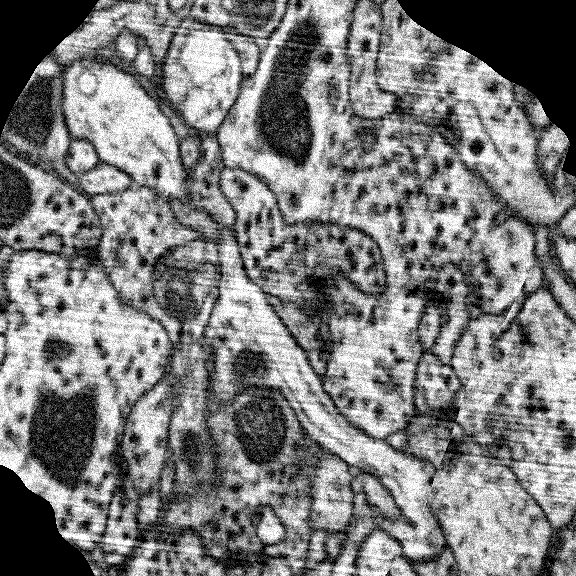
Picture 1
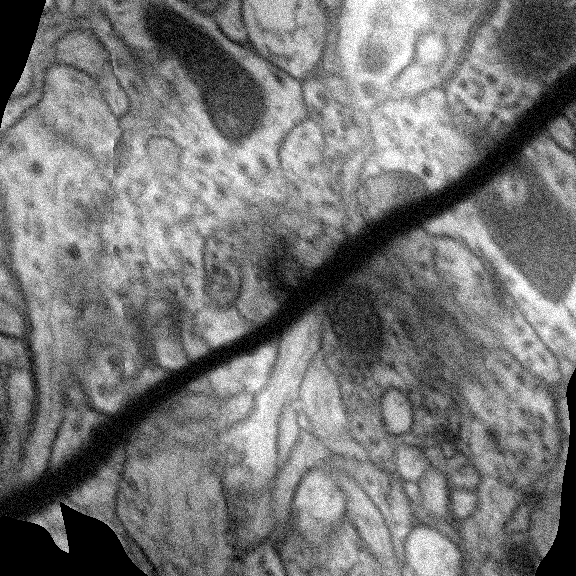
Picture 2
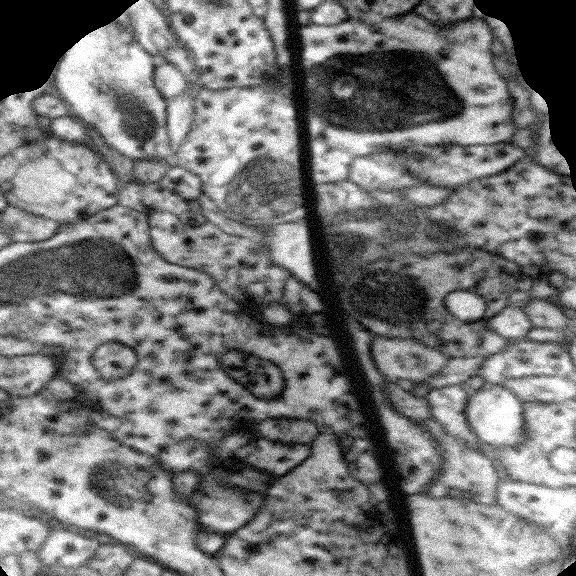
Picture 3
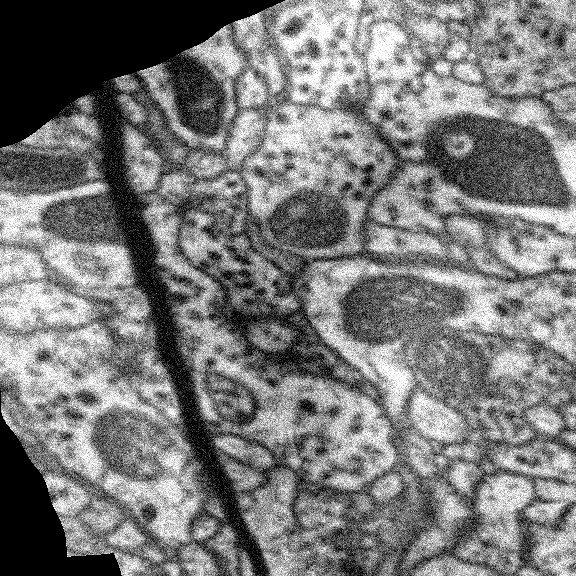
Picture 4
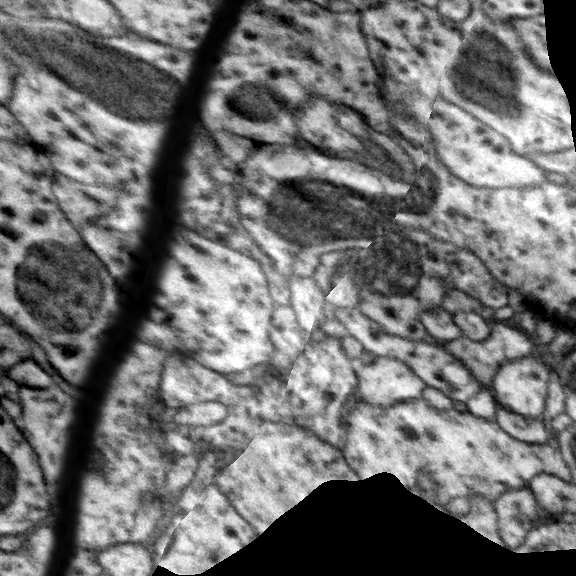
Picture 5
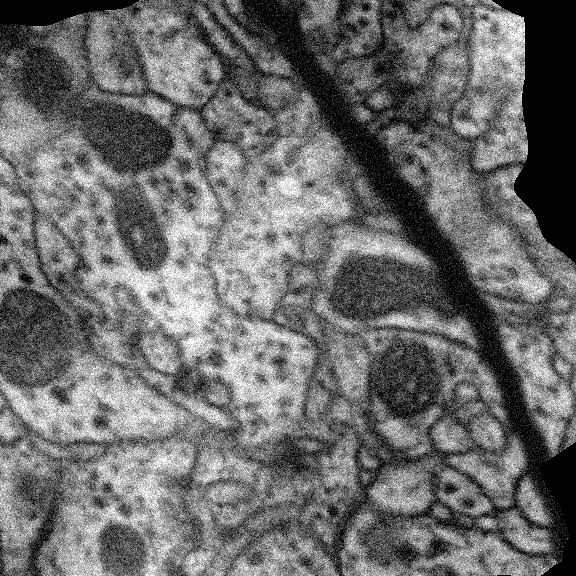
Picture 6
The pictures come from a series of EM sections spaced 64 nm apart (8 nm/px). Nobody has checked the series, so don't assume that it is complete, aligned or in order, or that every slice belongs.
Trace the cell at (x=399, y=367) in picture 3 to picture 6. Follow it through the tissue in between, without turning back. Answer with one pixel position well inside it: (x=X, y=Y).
(x=352, y=363)

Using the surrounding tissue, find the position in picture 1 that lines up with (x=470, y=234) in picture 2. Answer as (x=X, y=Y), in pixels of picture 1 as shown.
(x=121, y=399)

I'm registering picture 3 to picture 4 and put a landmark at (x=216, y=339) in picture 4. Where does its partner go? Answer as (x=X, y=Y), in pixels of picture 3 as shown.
(x=228, y=326)

